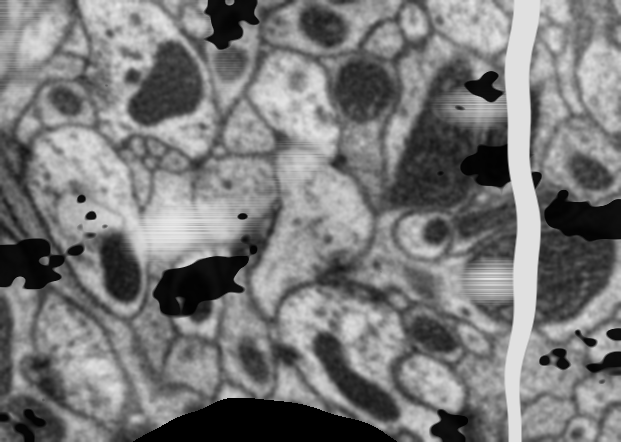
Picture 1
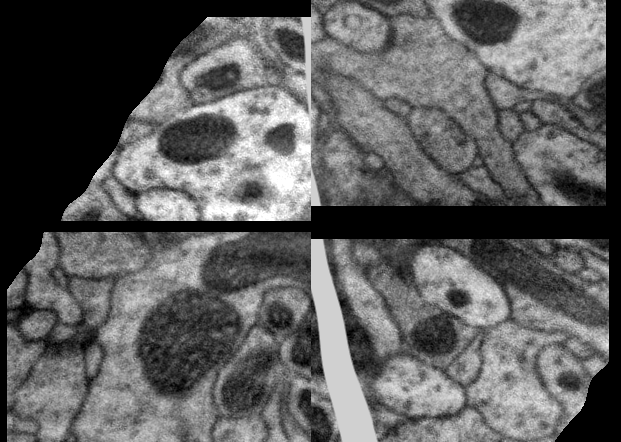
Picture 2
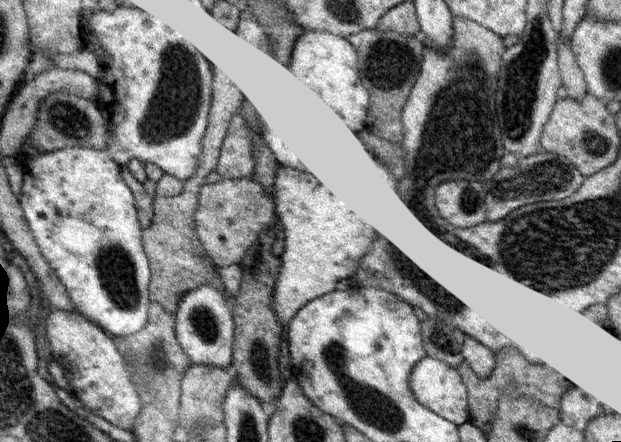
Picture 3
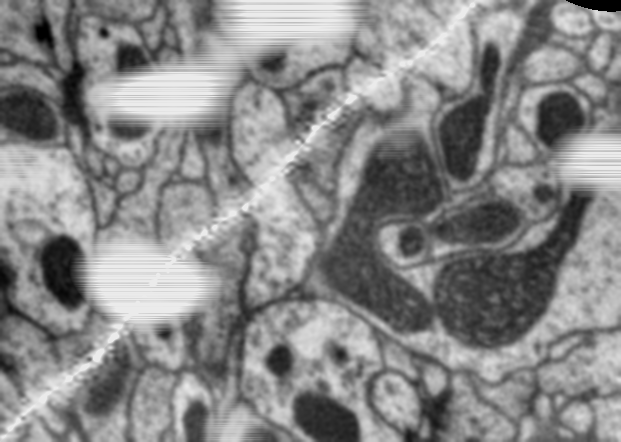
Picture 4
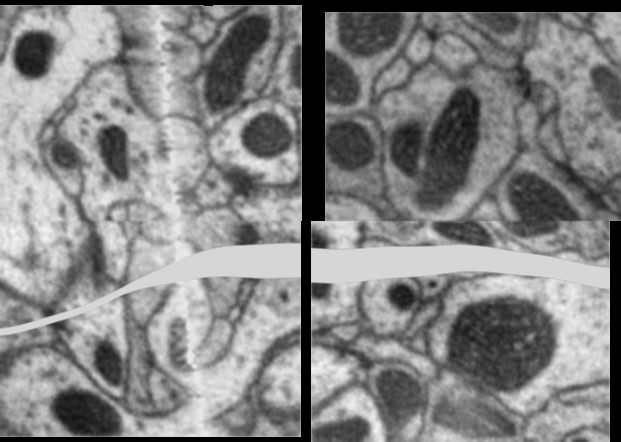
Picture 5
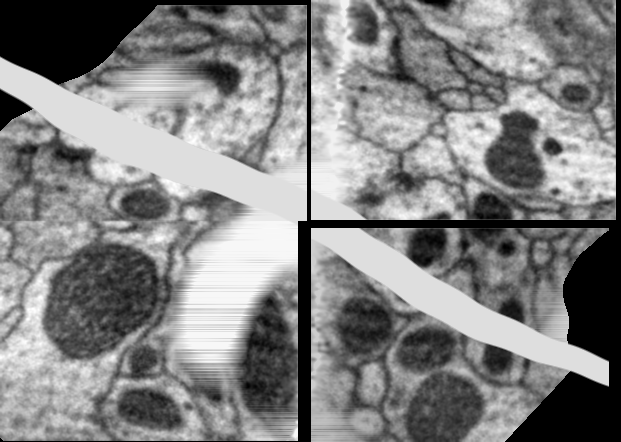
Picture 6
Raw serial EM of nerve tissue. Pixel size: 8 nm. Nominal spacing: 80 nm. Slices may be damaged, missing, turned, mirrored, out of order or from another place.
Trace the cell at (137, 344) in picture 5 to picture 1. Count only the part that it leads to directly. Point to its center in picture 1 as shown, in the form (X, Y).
(157, 335)

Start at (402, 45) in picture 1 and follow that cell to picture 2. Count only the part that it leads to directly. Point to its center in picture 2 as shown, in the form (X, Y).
(462, 370)

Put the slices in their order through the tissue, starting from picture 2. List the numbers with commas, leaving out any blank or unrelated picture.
2, 4, 3, 1, 6, 5

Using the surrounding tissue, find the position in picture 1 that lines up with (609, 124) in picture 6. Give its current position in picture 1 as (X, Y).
(72, 60)

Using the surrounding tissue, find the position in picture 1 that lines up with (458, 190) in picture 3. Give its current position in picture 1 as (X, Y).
(426, 220)

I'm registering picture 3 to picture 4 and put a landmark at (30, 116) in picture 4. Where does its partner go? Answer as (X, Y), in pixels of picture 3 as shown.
(71, 117)

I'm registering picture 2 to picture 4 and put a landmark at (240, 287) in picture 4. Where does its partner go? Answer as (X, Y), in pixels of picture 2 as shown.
(348, 123)

